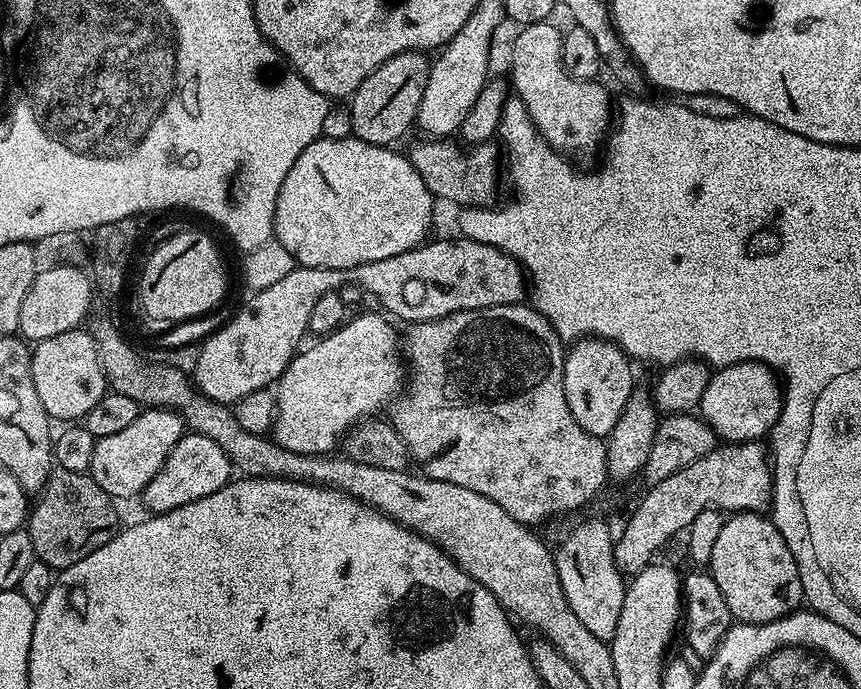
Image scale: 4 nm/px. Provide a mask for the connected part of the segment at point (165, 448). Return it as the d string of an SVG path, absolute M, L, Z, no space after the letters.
M145 407L140 416L130 426L125 426L119 434L110 434L107 438L97 440L94 446L94 458L90 458L88 472L106 494L123 502L131 496L139 497L144 488L158 474L162 462L174 450L183 436L186 425L183 416L166 408Z

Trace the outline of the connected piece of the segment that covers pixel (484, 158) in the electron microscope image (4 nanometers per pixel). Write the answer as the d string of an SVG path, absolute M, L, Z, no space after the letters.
M420 138L420 141L413 146L412 149L407 149L406 155L409 162L414 166L414 170L418 170L418 174L422 174L422 182L426 182L426 186L432 191L433 197L444 200L453 200L459 206L488 206L493 202L492 199L496 196L496 187L500 184L500 176L502 180L502 156L496 153L495 143L474 144L467 149L468 164L464 161L465 149L459 143L453 142L448 138Z

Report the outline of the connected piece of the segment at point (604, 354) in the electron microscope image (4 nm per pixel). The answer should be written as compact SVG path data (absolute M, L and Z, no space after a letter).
M599 338L575 341L567 349L564 357L566 406L570 406L574 422L591 436L607 438L614 426L618 426L618 418L622 418L622 410L634 391L631 366L629 357L618 345Z

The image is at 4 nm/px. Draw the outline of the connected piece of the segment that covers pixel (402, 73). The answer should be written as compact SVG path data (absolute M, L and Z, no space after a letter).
M403 52L382 62L382 66L371 72L350 97L352 135L362 142L385 146L395 145L395 140L402 139L408 127L411 129L416 123L418 106L422 106L422 94L426 91L429 67L429 57L422 52Z

